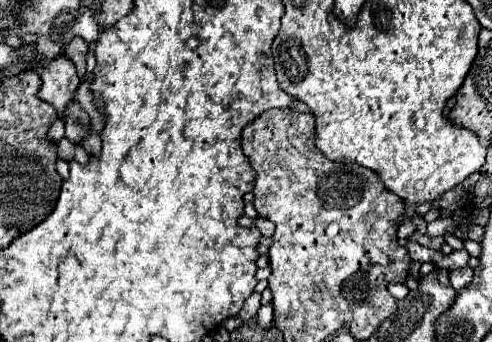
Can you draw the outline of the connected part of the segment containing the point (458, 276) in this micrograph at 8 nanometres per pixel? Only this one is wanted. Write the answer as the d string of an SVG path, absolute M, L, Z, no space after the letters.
M463 267L463 269L455 269L455 271L451 271L449 281L451 281L451 285L459 291L459 289L463 289L463 287L467 287L467 285L471 283L473 275L475 275L475 269L471 269L471 267Z

